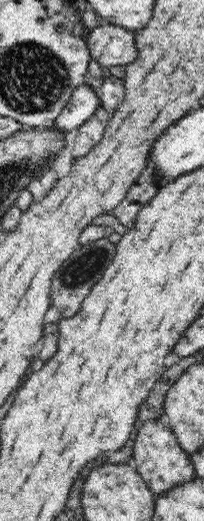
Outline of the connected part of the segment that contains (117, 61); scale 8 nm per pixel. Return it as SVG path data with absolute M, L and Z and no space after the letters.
M104 23L93 28L86 37L91 59L109 69L115 65L127 65L137 59L135 49L136 30L129 31L119 25Z

